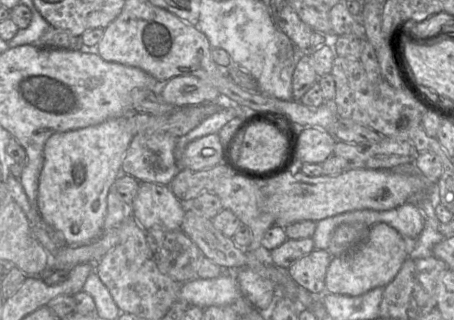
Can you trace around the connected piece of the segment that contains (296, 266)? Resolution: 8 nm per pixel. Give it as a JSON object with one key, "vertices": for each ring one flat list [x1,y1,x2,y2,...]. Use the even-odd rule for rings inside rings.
{"vertices":[[314,249,296,260,287,270,289,277,313,296,321,296,325,290,325,274,331,261,326,250]]}

